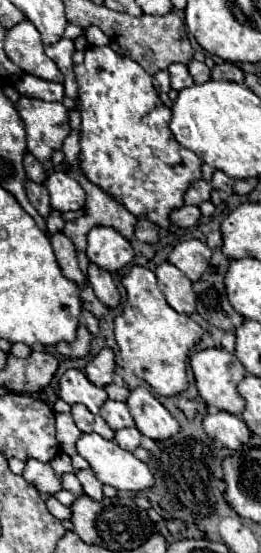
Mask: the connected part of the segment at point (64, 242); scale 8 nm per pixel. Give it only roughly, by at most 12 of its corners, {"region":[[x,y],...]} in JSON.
{"region":[[63,232],[51,236],[63,276],[85,286],[75,246]]}

